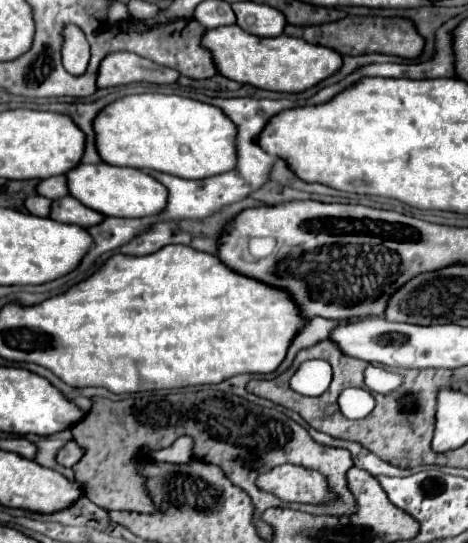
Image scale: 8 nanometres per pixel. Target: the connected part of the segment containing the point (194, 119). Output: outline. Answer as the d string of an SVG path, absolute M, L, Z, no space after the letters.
M143 93L127 95L117 99L113 105L107 105L93 123L97 129L97 151L105 157L105 163L119 167L137 167L153 169L183 179L205 179L219 173L227 173L237 165L237 127L235 123L219 109L195 99L163 93Z

